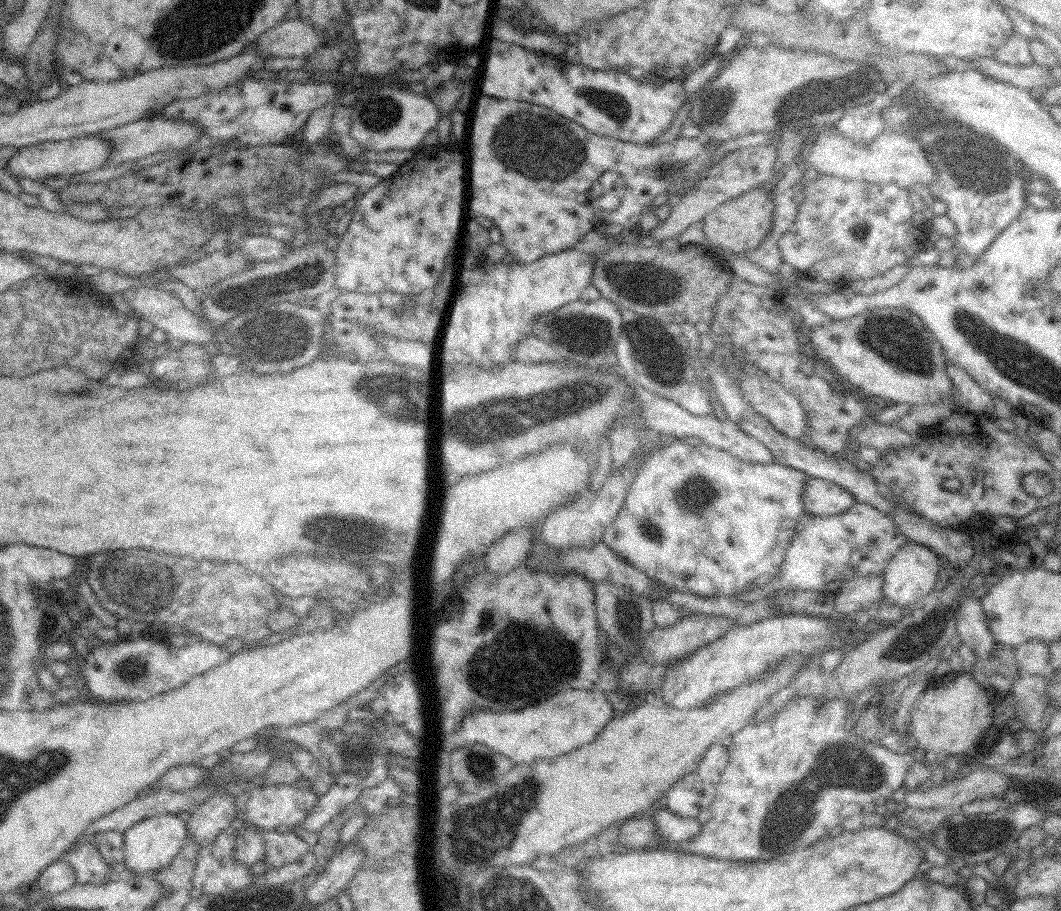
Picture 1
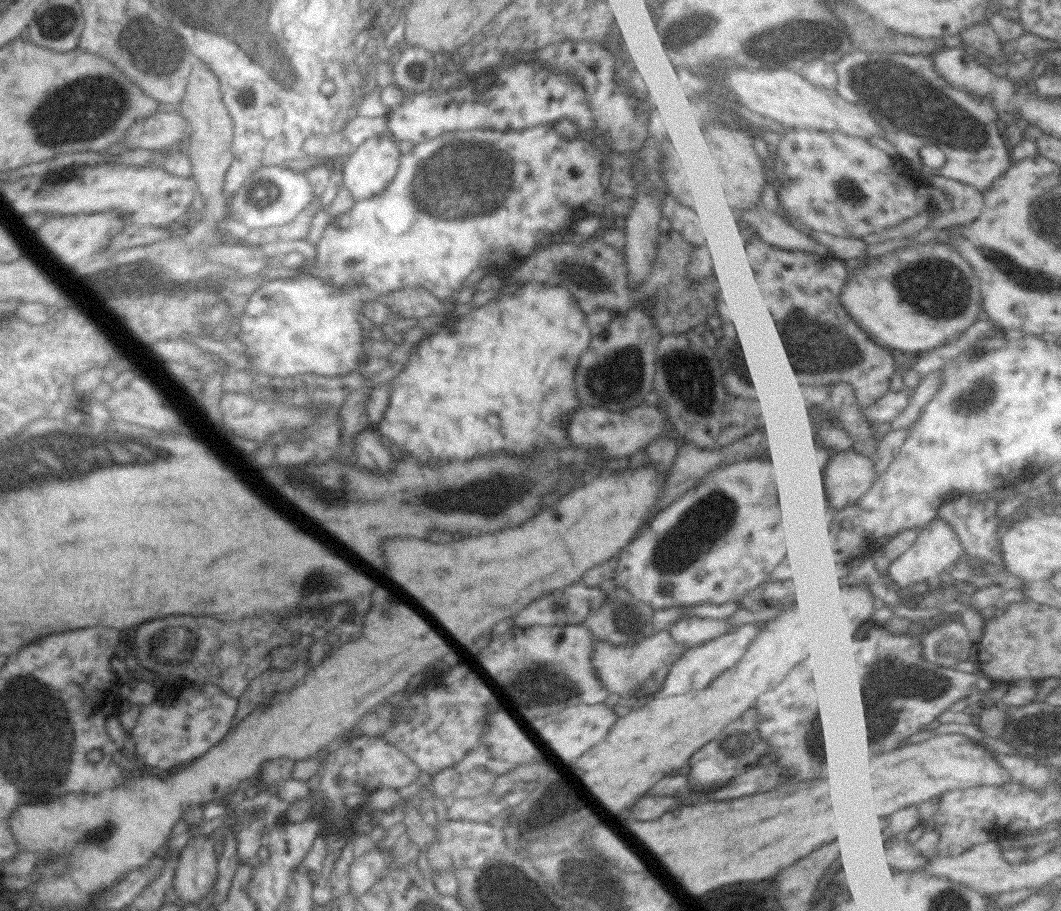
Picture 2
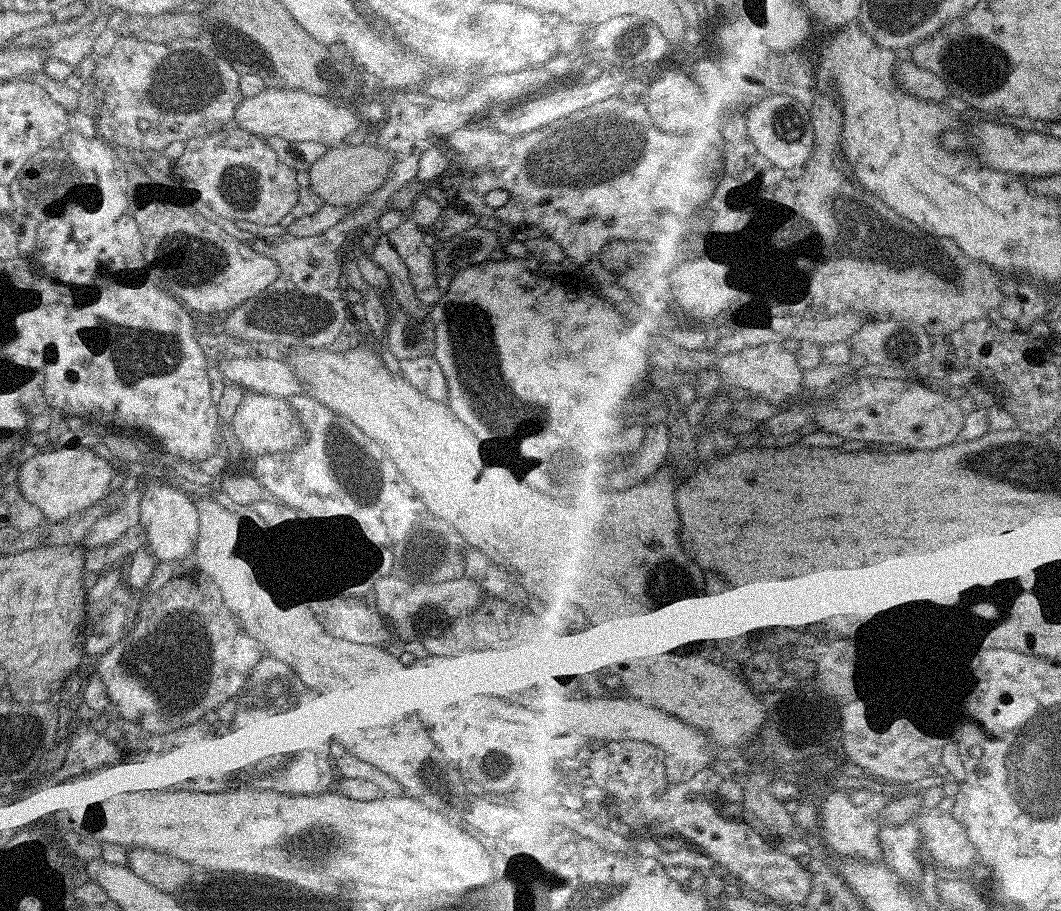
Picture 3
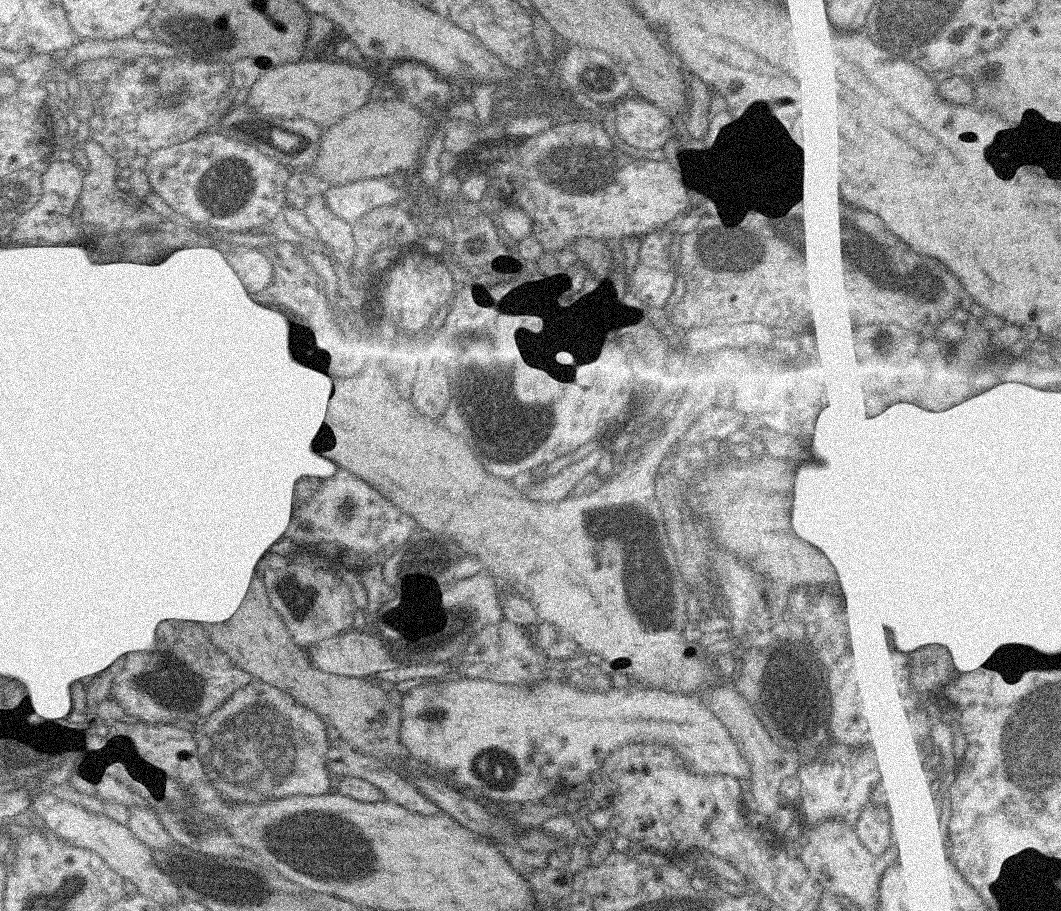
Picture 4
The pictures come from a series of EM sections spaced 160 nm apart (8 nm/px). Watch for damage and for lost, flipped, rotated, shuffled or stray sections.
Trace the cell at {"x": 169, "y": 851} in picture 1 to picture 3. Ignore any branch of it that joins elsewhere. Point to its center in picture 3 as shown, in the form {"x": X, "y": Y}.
{"x": 850, "y": 816}

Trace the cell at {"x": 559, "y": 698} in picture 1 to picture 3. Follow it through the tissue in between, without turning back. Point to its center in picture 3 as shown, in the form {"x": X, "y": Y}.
{"x": 510, "y": 748}

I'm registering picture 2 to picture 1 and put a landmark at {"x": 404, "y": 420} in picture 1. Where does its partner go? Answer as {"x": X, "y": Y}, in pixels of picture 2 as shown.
{"x": 355, "y": 504}

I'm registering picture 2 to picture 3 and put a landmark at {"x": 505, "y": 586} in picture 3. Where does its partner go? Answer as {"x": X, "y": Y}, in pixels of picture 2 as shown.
{"x": 528, "y": 623}

